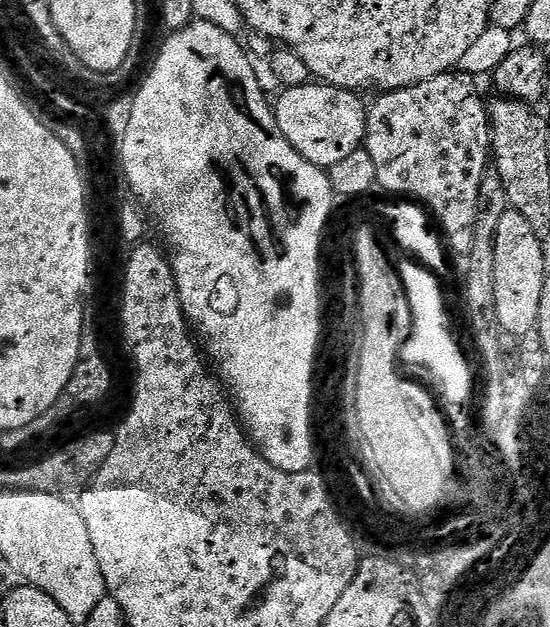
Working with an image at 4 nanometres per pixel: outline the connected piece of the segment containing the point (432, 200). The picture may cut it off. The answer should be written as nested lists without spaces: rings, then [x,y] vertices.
[[[449,71],[439,73],[429,81],[419,81],[417,85],[381,92],[377,96],[380,98],[367,106],[363,144],[374,161],[375,184],[388,193],[407,195],[419,202],[434,218],[446,245],[448,240],[449,247],[461,255],[469,254],[474,246],[472,224],[476,221],[475,207],[478,206],[486,176],[484,168],[490,165],[490,149],[486,144],[486,109],[483,104],[480,106],[479,99],[472,94],[467,83],[463,76]]]

